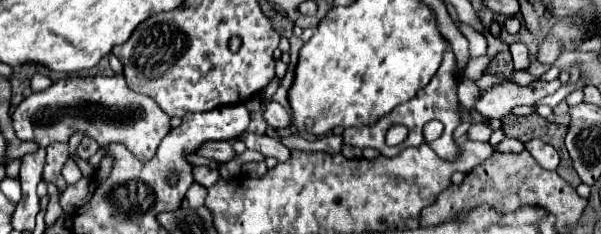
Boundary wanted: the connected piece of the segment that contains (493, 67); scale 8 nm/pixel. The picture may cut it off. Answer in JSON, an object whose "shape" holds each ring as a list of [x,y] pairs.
{"shape":[[[504,51],[504,53],[498,53],[498,55],[490,61],[486,73],[506,73],[506,75],[510,75],[512,69],[514,69],[514,67],[512,67],[512,57],[510,57],[508,51]]]}

